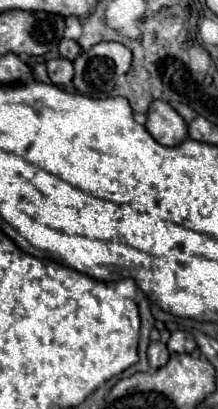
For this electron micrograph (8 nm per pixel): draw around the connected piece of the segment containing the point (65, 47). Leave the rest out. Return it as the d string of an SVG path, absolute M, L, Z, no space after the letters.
M62 38L62 40L60 40L58 50L60 50L60 56L62 56L62 58L68 58L68 60L72 60L72 58L76 58L76 56L80 54L80 46L78 46L78 42L68 40L68 38Z

